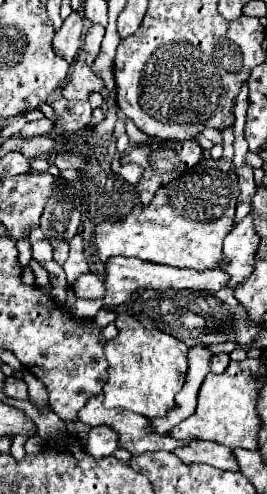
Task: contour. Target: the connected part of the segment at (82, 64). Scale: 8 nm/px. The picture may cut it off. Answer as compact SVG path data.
M93 24L87 30L83 48L77 52L75 58L73 74L69 76L69 82L63 88L63 96L67 100L87 100L91 92L99 92L105 88L103 78L93 72L93 62L99 56L103 36L105 36L105 28L101 24Z

